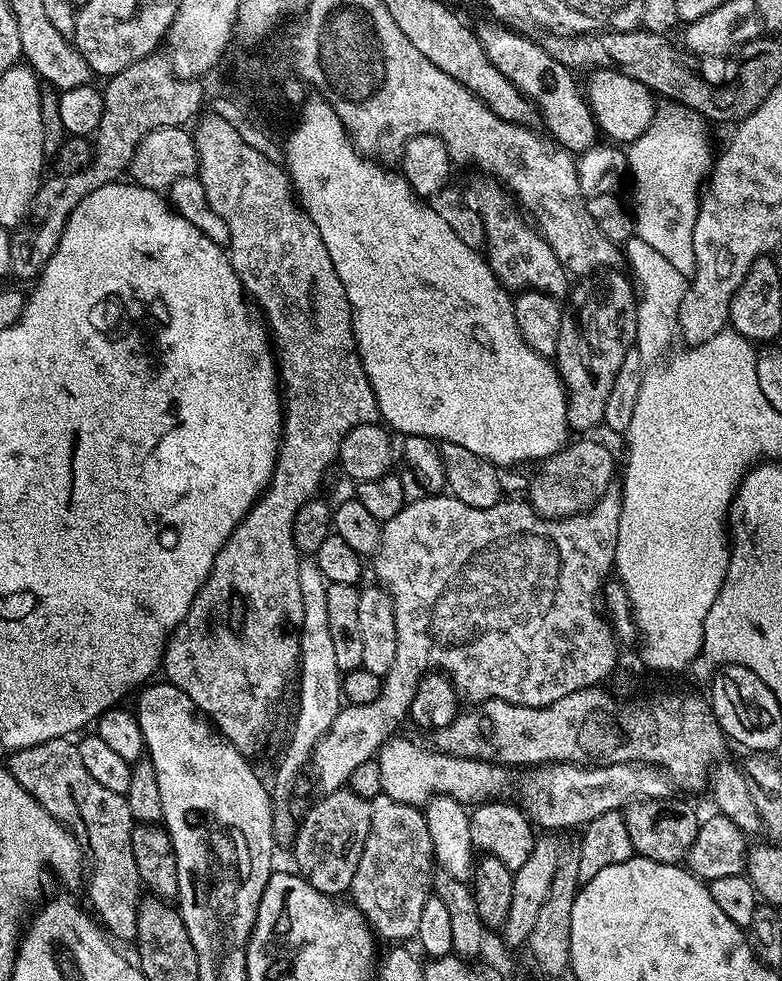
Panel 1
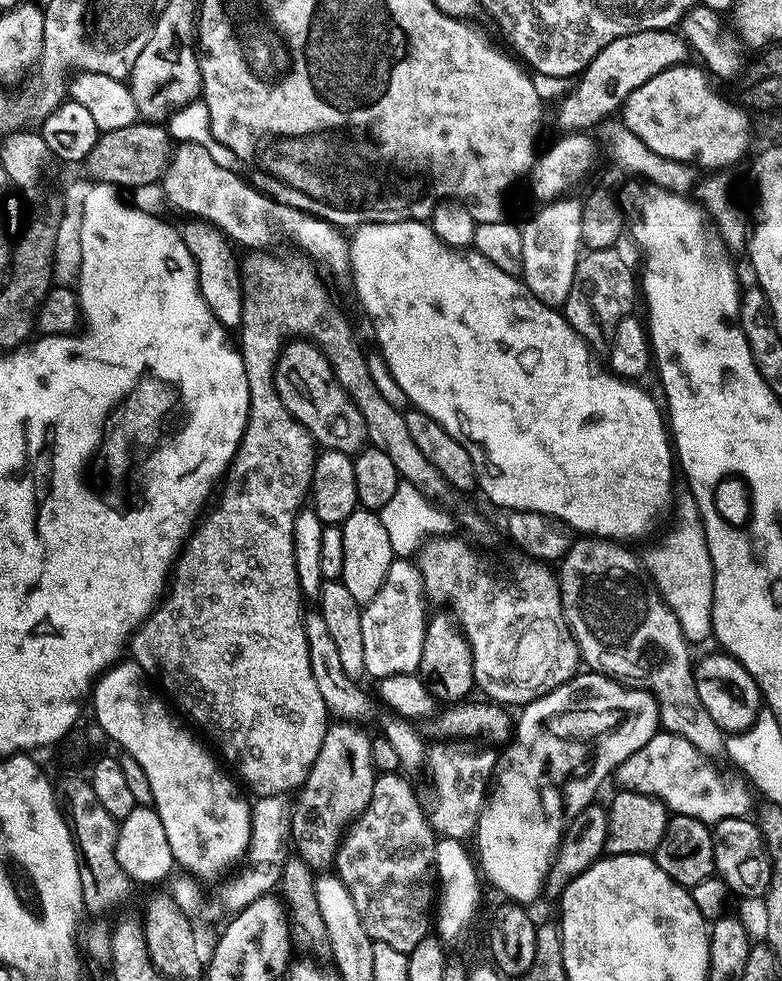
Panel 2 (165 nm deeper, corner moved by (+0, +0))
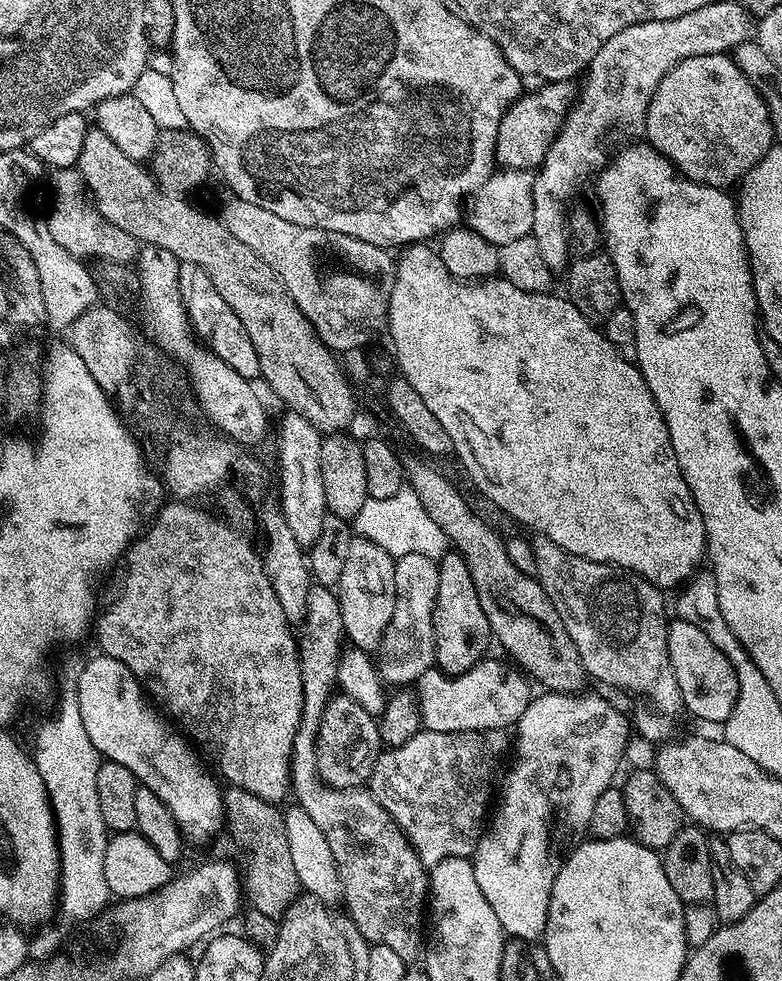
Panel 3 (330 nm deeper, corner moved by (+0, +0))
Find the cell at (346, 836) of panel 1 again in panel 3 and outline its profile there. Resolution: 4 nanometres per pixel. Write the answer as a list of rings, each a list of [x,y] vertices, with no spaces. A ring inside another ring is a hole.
[[[343,694],[333,695],[322,714],[322,726],[318,726],[316,753],[318,774],[331,788],[359,789],[367,785],[376,759],[382,751],[377,717],[371,716],[354,698]]]

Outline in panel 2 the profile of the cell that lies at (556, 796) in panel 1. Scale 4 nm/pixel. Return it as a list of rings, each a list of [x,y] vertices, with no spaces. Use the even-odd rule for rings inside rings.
[[[660,730],[646,746],[642,746],[642,750],[634,750],[626,762],[616,767],[614,780],[620,783],[623,791],[653,796],[663,802],[669,813],[698,818],[709,826],[726,818],[747,817],[748,807],[752,804],[749,789],[743,783],[724,784],[715,766],[704,756],[707,755],[686,738]]]

